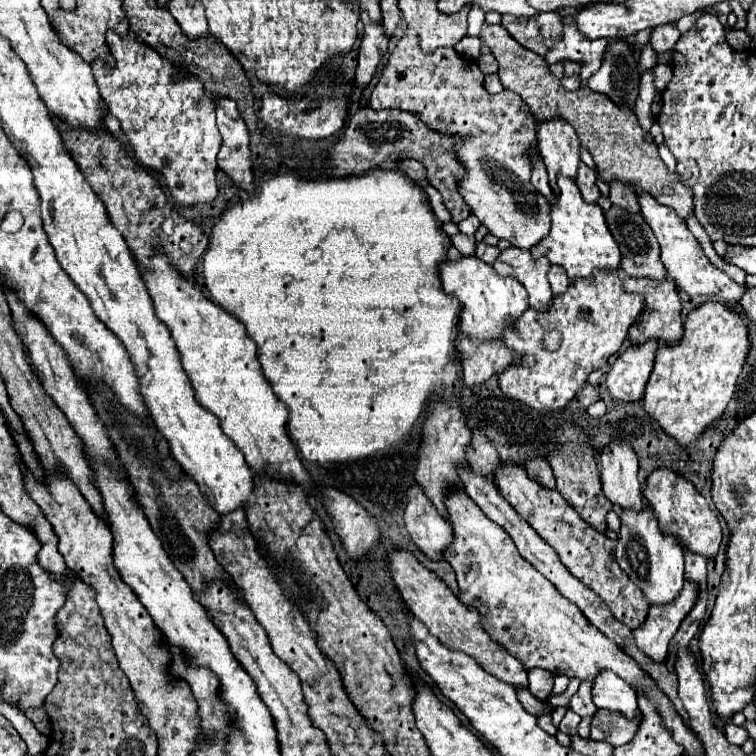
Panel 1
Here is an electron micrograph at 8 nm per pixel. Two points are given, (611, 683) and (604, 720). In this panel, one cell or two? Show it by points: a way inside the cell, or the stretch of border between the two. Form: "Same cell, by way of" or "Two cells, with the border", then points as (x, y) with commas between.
Two cells, with the border (597, 709), (609, 709), (610, 711), (620, 712), (629, 718), (637, 718), (640, 716)

